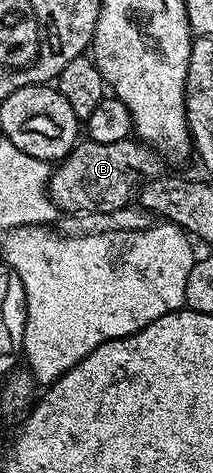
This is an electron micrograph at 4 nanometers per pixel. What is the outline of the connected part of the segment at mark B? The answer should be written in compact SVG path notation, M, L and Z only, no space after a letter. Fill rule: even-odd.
M84 138L64 159L58 160L47 183L47 193L63 213L121 209L136 198L144 183L164 174L163 159L154 147L134 138L113 141L110 145Z

